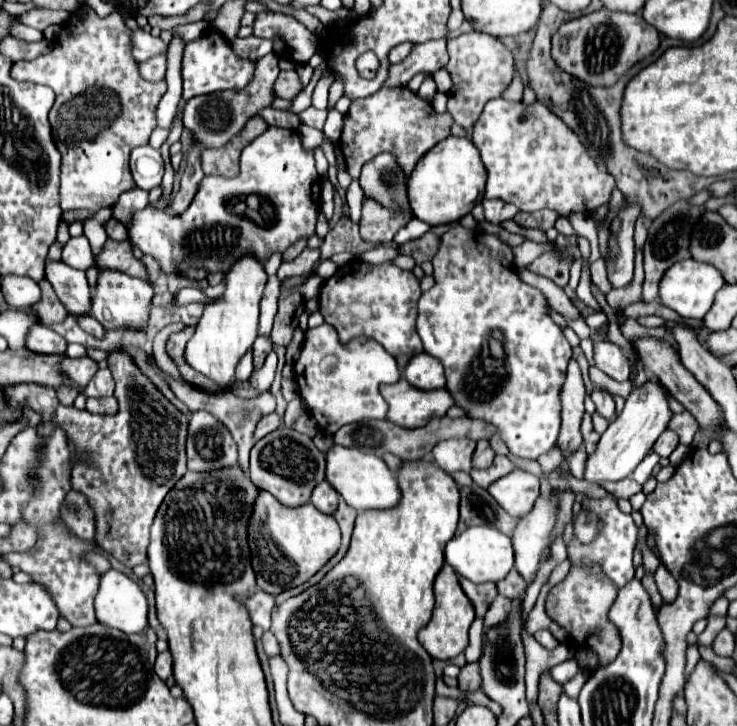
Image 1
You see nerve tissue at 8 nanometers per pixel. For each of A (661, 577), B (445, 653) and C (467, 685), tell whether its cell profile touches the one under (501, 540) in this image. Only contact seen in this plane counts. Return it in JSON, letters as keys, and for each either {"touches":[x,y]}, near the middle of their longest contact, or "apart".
{"A":"apart","B":{"touches":[453,568]},"C":"apart"}

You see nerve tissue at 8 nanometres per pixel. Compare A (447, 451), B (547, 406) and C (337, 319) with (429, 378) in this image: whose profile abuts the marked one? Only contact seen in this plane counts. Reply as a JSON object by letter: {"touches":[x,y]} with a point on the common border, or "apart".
{"A":"apart","B":{"touches":[441,364]},"C":{"touches":[411,358]}}

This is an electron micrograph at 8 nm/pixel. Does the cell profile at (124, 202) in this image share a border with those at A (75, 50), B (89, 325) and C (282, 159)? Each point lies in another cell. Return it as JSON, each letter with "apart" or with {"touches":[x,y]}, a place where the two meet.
{"A":{"touches":[121,193]},"B":"apart","C":{"touches":[134,212]}}

